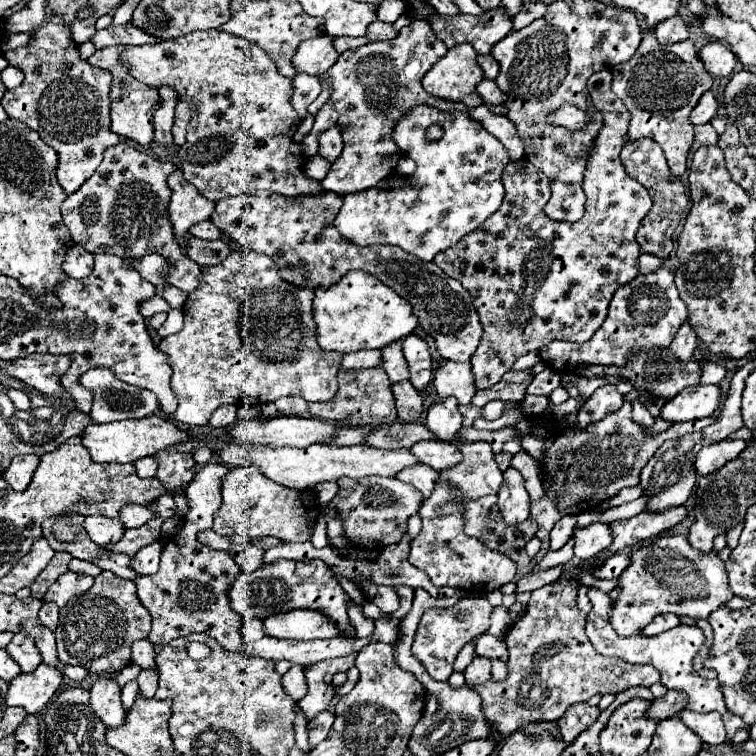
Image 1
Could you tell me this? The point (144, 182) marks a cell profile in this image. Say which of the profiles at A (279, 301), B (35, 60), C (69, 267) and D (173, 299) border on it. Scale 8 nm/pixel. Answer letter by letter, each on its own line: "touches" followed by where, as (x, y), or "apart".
A: touches (198, 283)
B: touches (96, 167)
C: touches (84, 248)
D: touches (178, 288)

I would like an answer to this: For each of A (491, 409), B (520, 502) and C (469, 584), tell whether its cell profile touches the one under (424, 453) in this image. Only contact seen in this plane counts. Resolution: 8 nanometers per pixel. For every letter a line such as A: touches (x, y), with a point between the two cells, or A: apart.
A: apart
B: apart
C: touches (457, 451)

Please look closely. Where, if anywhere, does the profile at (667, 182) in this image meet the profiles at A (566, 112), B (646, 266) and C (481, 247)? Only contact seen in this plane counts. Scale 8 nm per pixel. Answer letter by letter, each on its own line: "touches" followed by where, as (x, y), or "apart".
A: apart
B: touches (653, 254)
C: touches (644, 188)

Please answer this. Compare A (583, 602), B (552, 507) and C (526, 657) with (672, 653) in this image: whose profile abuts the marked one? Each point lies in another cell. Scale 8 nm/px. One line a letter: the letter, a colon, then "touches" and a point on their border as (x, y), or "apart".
A: touches (589, 600)
B: apart
C: touches (617, 656)

